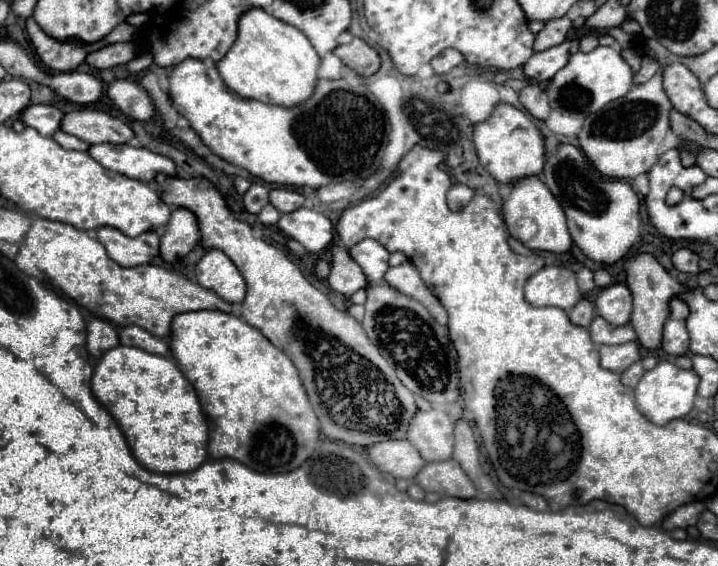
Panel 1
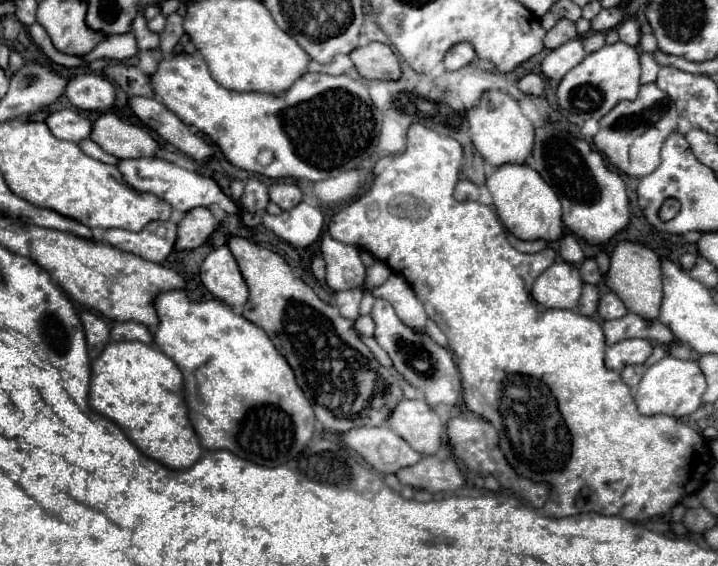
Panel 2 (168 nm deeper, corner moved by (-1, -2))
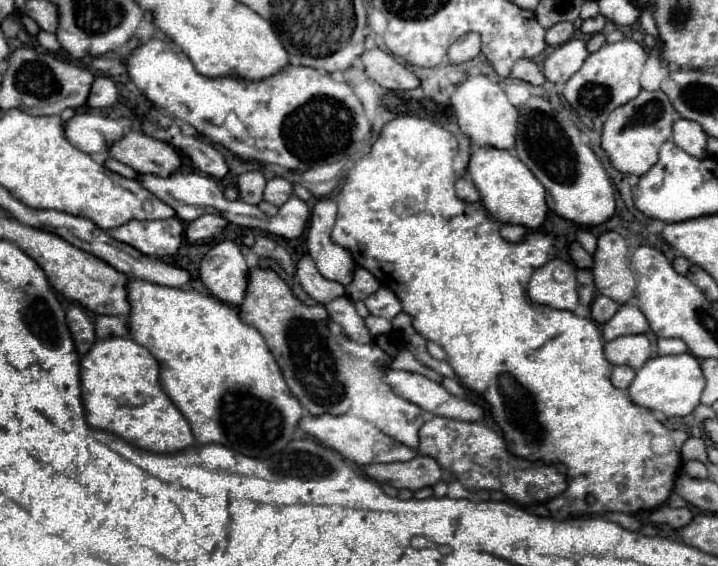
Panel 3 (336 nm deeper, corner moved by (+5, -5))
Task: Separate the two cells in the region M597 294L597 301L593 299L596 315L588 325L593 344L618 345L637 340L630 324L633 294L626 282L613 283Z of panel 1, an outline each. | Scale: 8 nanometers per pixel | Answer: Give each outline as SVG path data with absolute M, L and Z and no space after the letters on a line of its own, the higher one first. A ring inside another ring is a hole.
M618 282L597 291L597 301L593 299L595 313L615 327L628 325L631 322L633 294L626 282Z
M597 314L588 325L588 330L593 344L596 346L618 345L637 340L631 324L615 327Z

